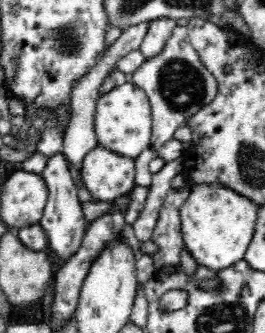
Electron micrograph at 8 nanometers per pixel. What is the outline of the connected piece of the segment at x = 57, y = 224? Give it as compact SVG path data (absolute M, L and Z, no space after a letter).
M60 152L49 157L46 169L41 173L41 177L47 186L48 195L39 224L48 238L48 247L65 264L80 249L88 226L84 214L82 214L80 200L78 200L77 185L75 185L76 173L63 152Z

